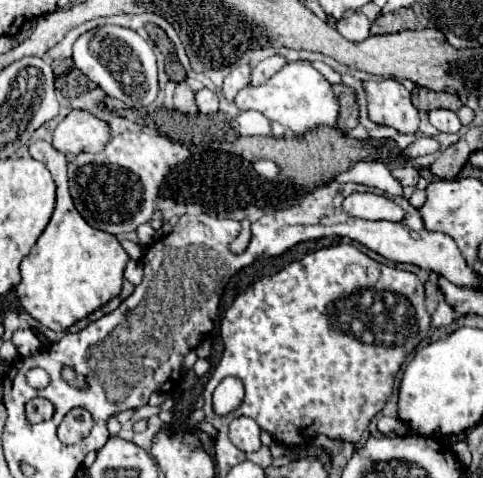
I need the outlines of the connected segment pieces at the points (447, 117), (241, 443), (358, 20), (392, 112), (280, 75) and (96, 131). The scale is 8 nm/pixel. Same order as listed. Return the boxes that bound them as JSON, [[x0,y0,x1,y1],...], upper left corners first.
[[428,110,461,133],[230,416,262,454],[336,12,370,42],[362,78,418,134],[234,60,338,134],[52,110,110,156]]

